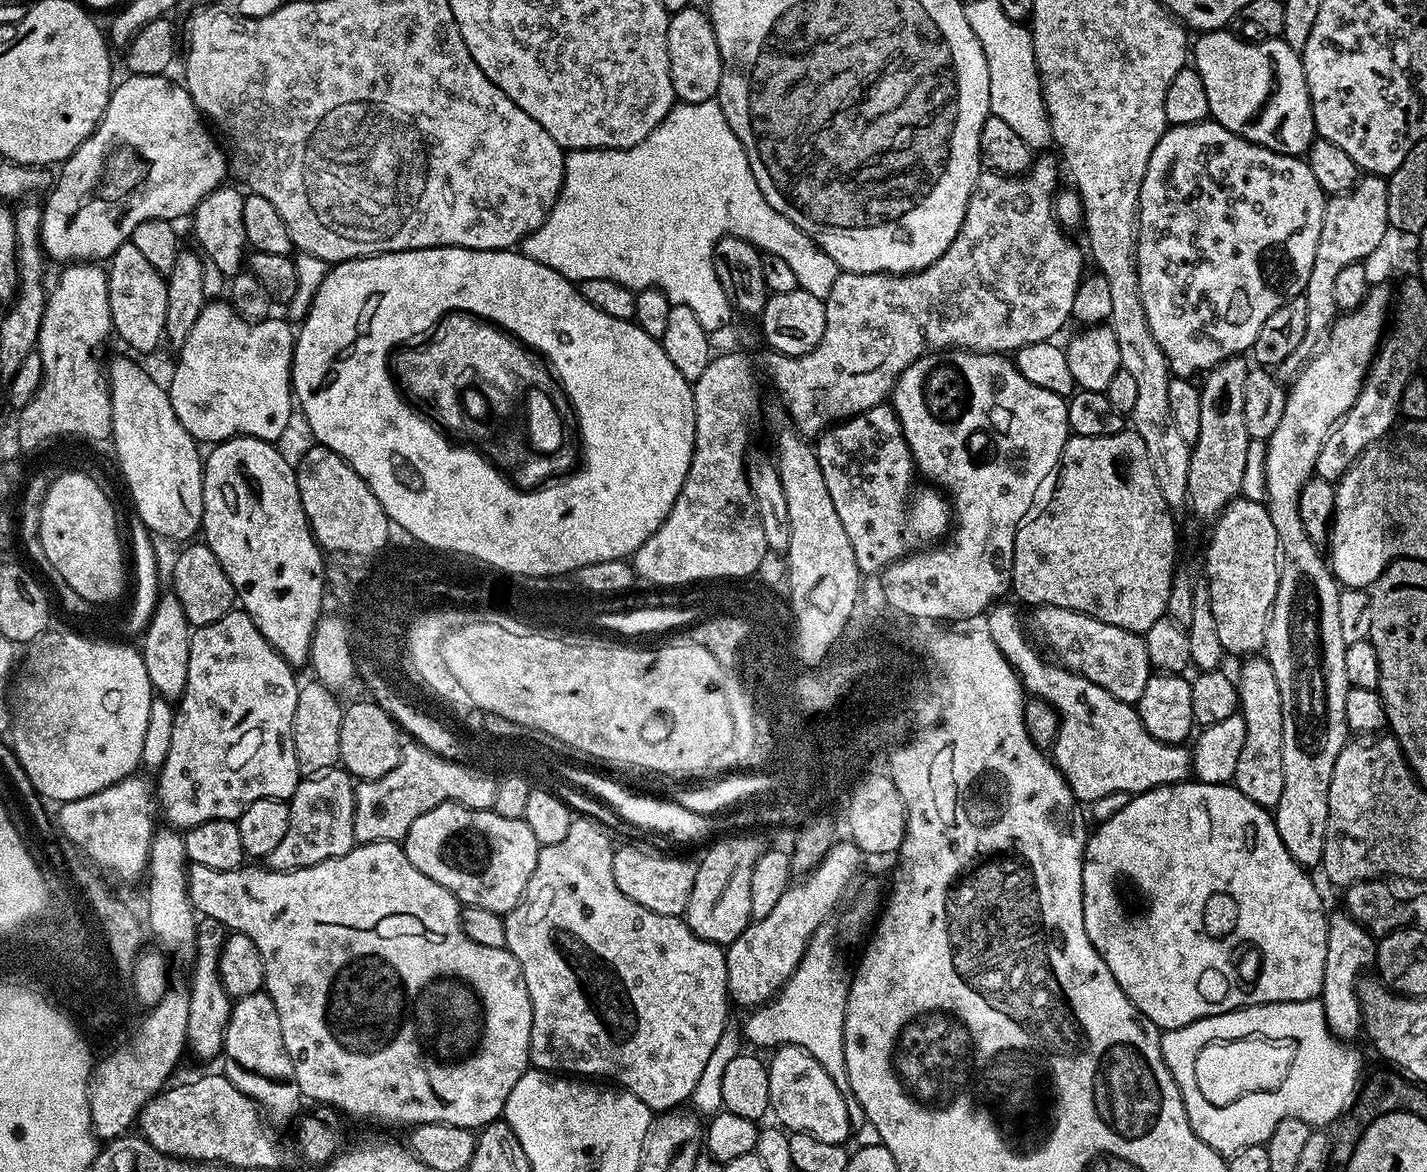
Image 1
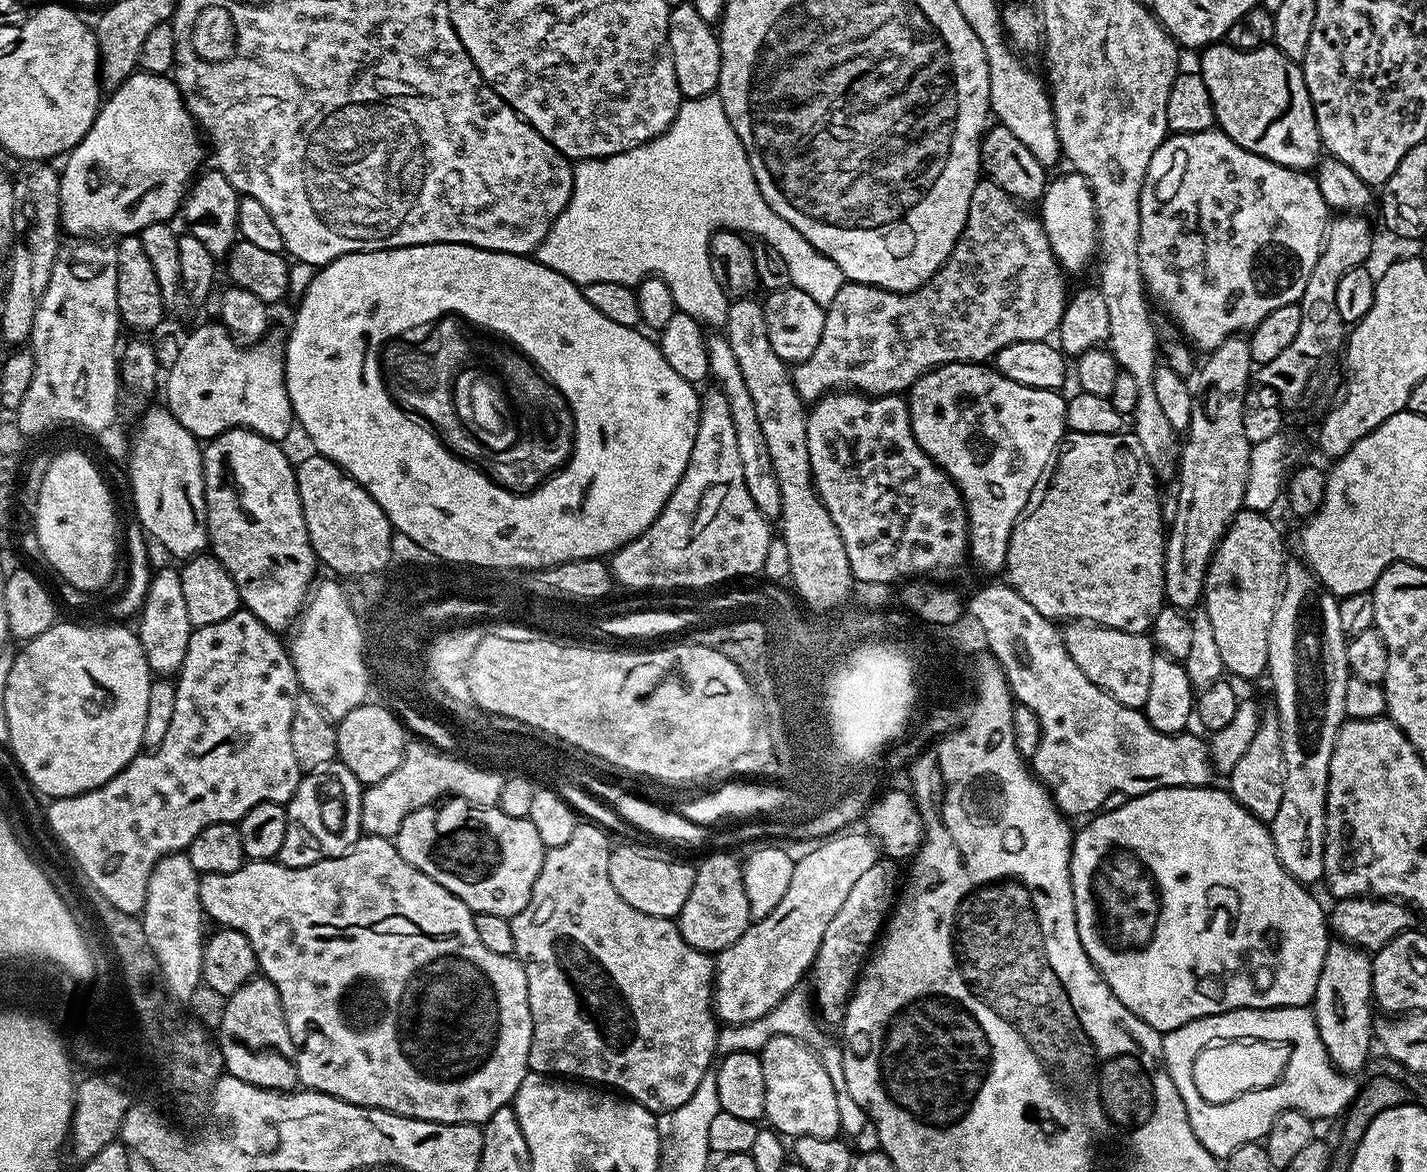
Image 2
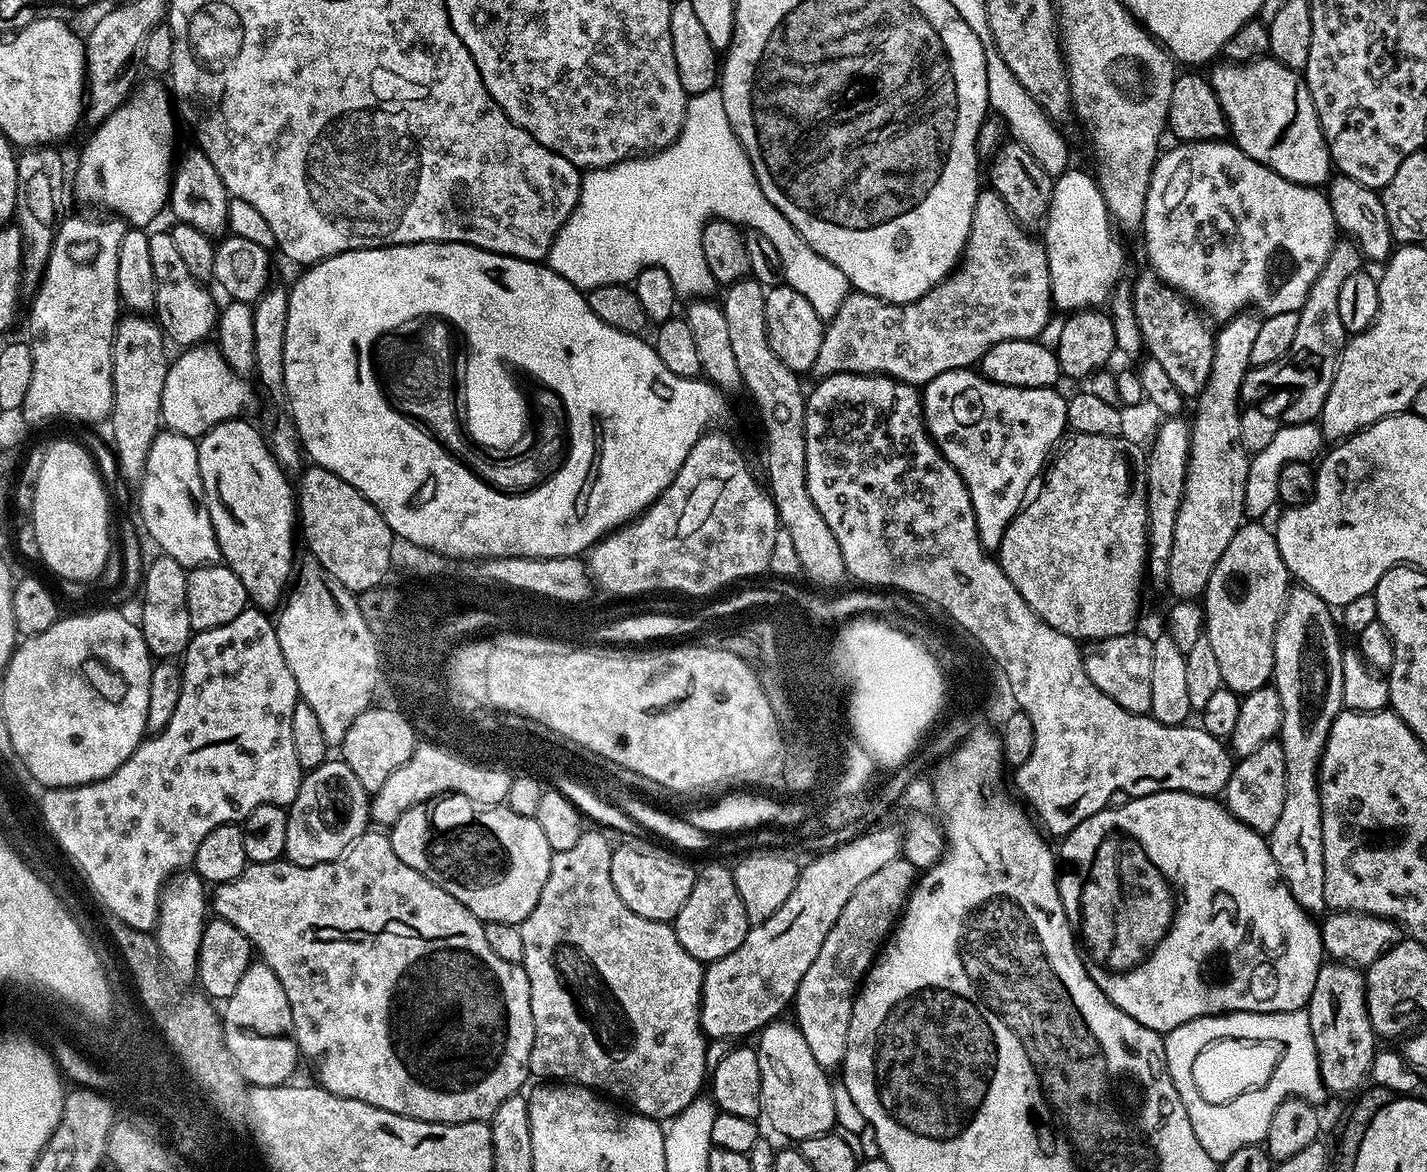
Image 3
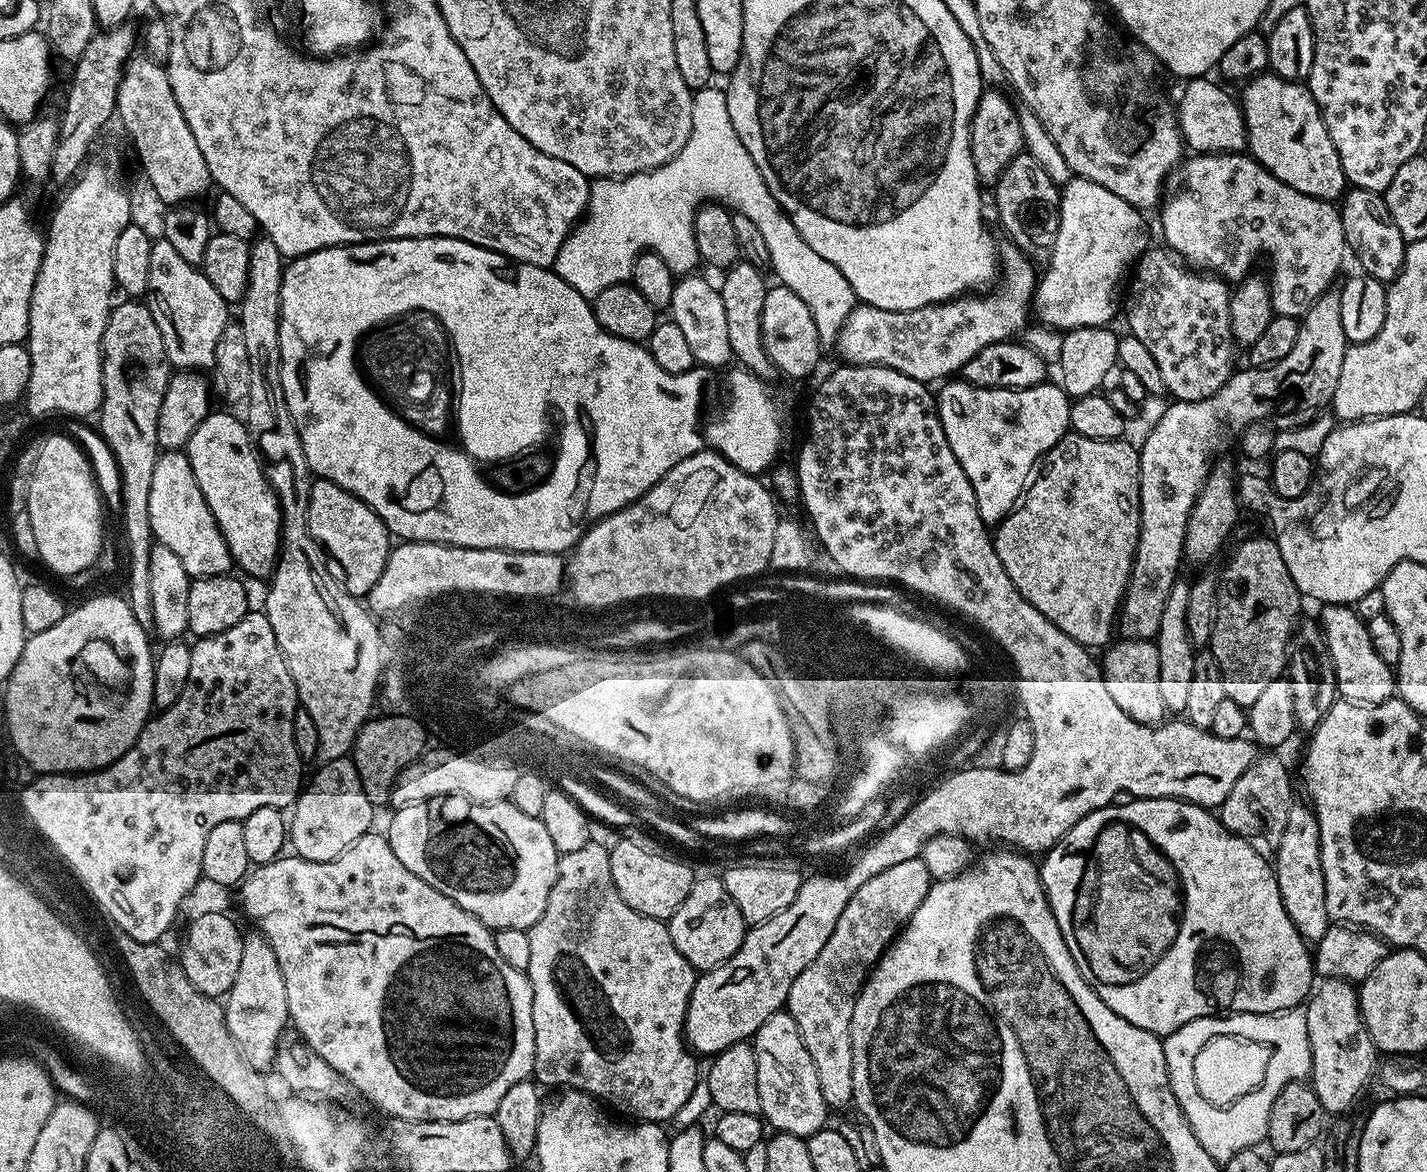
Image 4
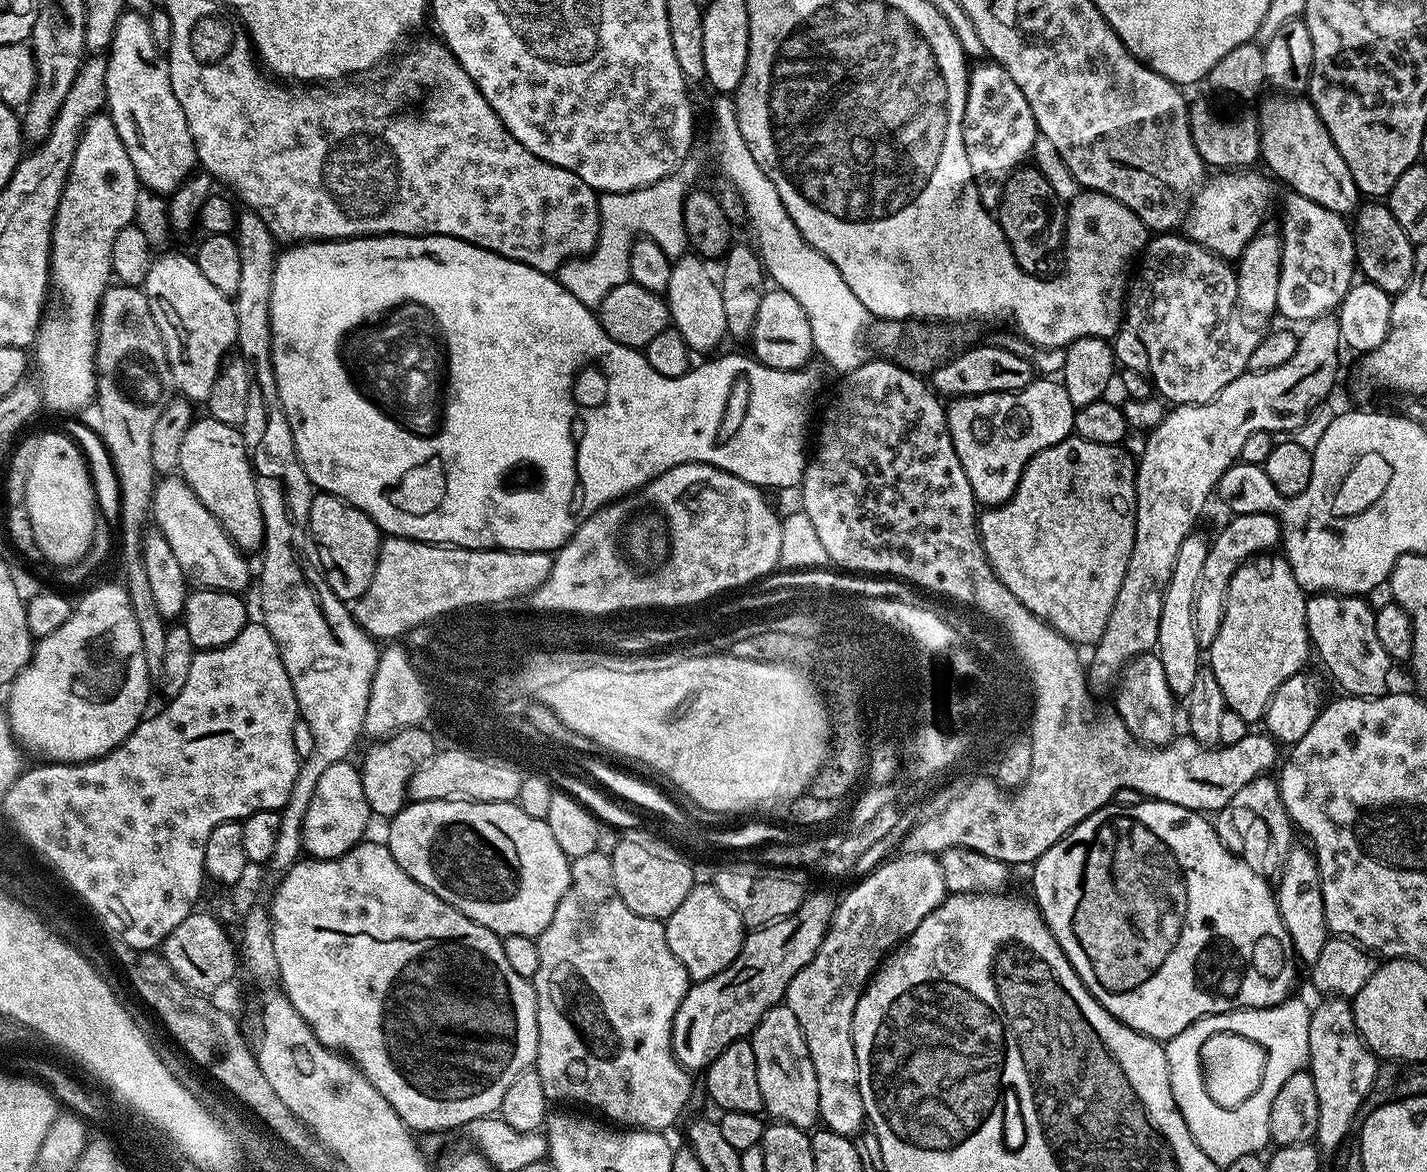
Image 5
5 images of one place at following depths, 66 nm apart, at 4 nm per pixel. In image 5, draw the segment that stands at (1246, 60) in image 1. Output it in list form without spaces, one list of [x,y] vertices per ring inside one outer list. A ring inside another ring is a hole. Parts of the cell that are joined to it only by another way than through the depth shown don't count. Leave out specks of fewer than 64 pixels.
[[[1276,99],[1280,100],[1268,100],[1258,108],[1262,164],[1269,168],[1267,171],[1277,181],[1280,179],[1282,183],[1289,184],[1295,195],[1318,202],[1318,206],[1326,206],[1326,210],[1341,214],[1355,213],[1362,193],[1350,174],[1350,166],[1346,166],[1346,158],[1338,154],[1338,146],[1334,146],[1334,138],[1330,138],[1311,100]]]

